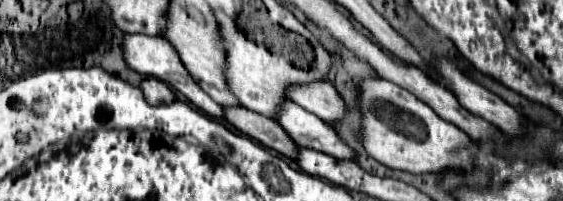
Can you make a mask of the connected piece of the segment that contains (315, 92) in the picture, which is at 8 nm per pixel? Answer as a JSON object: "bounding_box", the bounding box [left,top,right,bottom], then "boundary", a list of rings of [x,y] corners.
{"bounding_box":[286,80,344,122],"boundary":[[[314,80],[294,84],[286,88],[286,96],[308,112],[314,112],[324,122],[336,122],[344,116],[344,102],[330,82]]]}

